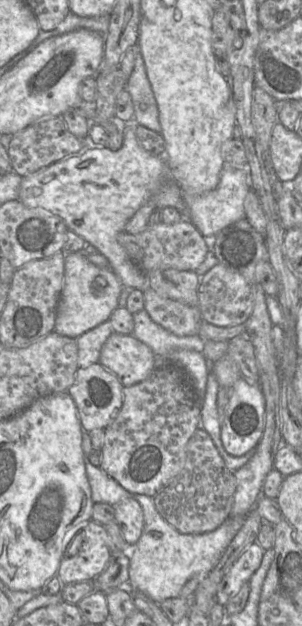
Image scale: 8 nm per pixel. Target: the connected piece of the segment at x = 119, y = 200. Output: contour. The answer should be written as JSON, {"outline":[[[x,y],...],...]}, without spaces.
{"outline":[[[134,118],[125,121],[123,145],[117,151],[111,151],[107,147],[86,146],[83,151],[23,176],[18,200],[26,207],[43,208],[61,217],[70,231],[75,232],[87,243],[93,245],[100,254],[108,259],[110,269],[120,280],[123,287],[143,291],[150,287],[149,275],[119,244],[118,236],[125,231],[125,225],[130,218],[153,196],[165,181],[168,168],[165,159],[147,153],[139,145],[136,137],[137,125]]]}

